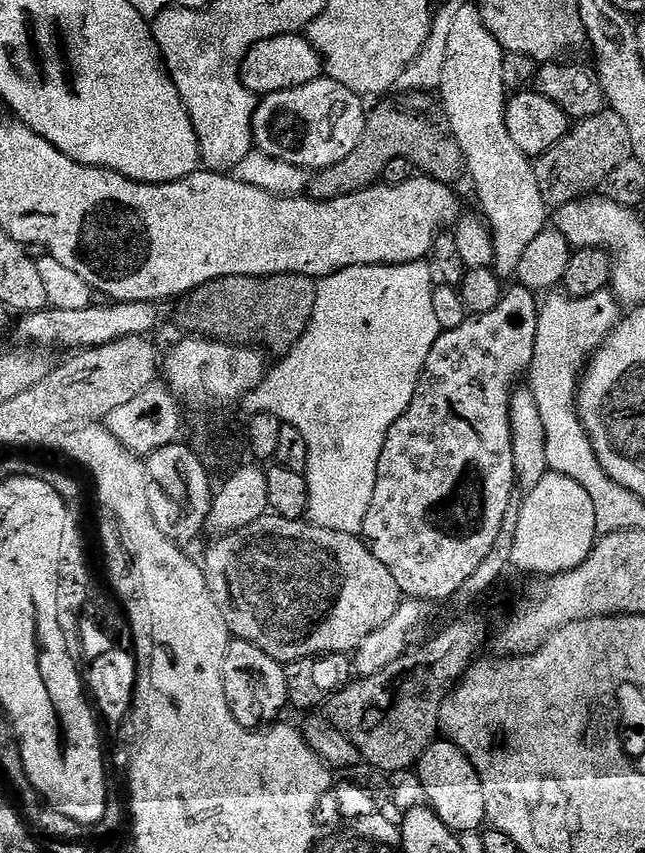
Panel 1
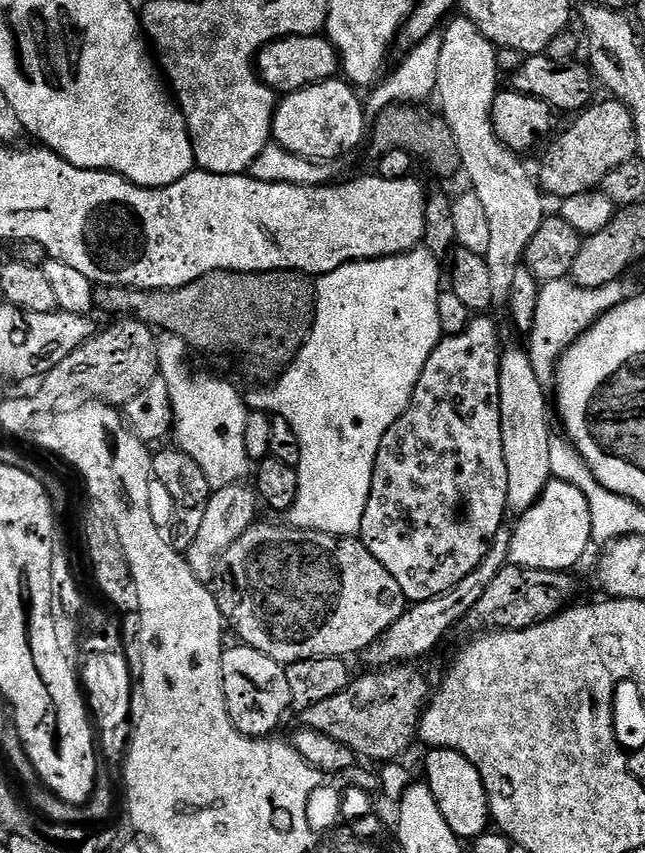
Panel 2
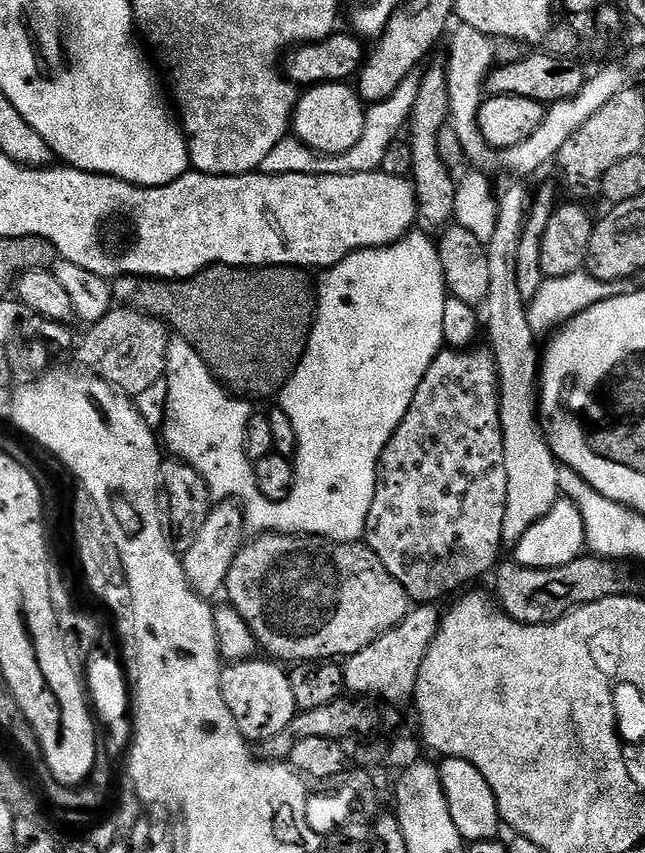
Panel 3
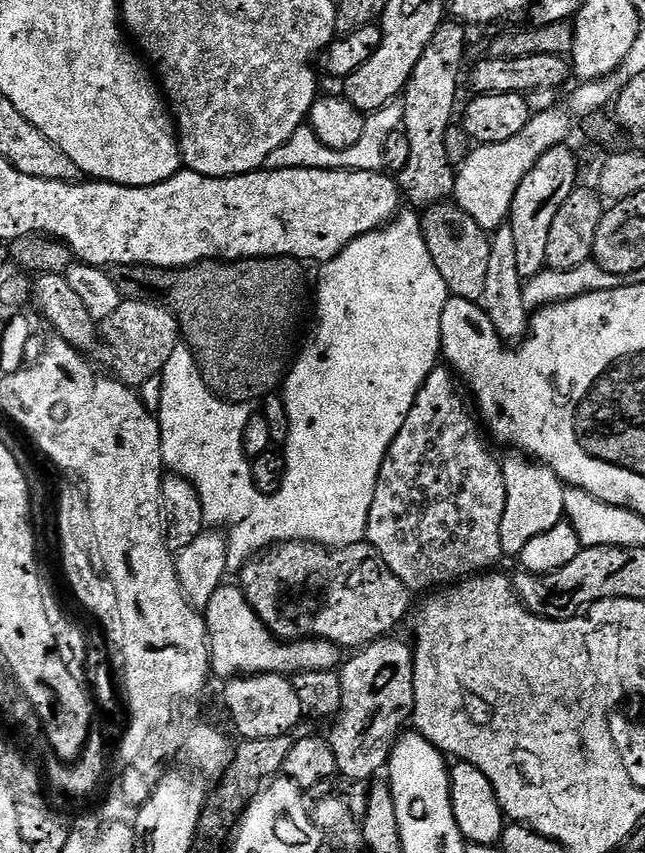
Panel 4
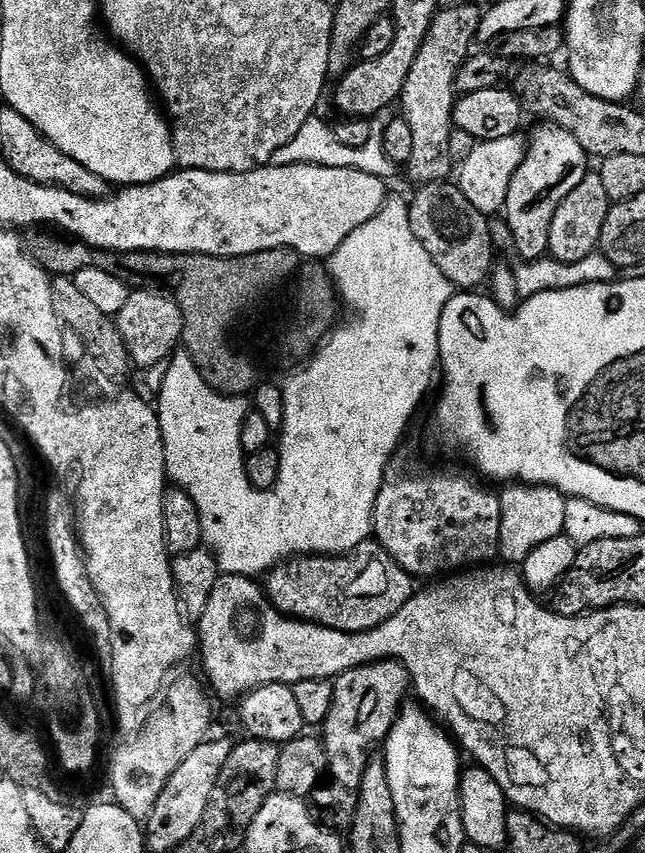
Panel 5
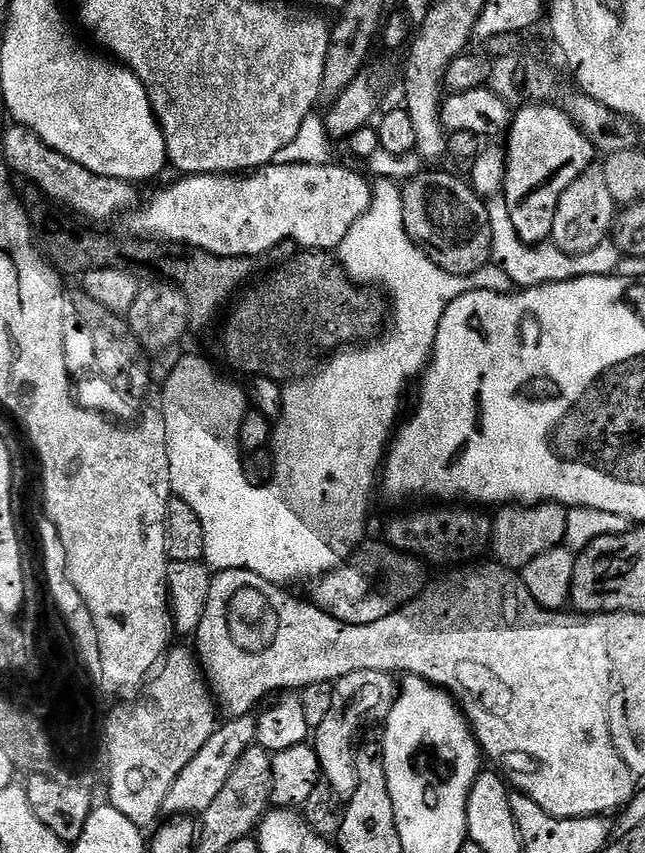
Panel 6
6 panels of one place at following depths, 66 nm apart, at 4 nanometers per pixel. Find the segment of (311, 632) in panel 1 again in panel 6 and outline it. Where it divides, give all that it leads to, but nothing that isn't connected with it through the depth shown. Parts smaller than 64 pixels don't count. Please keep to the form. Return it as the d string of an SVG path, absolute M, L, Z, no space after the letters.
M387 542L368 543L361 543L339 568L327 572L311 585L311 603L347 624L378 622L378 618L386 618L405 608L426 587L425 565L417 557L398 552Z

